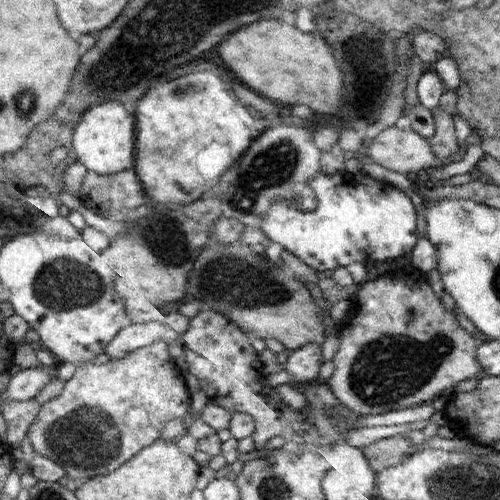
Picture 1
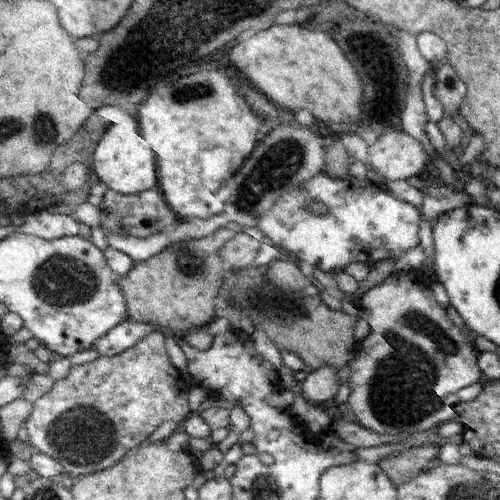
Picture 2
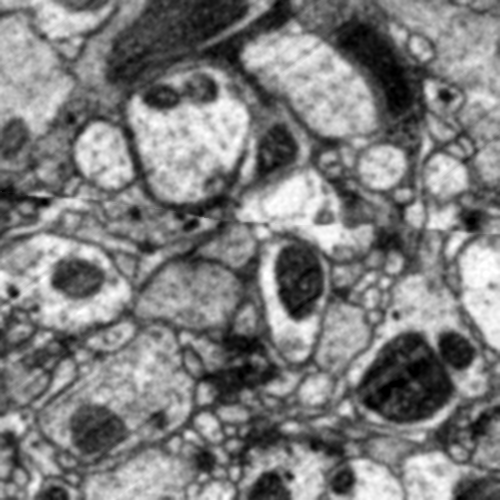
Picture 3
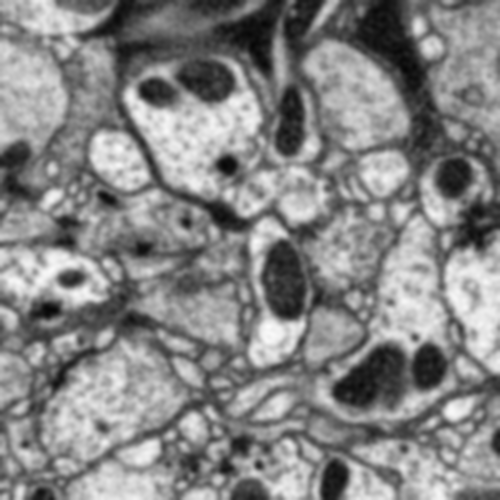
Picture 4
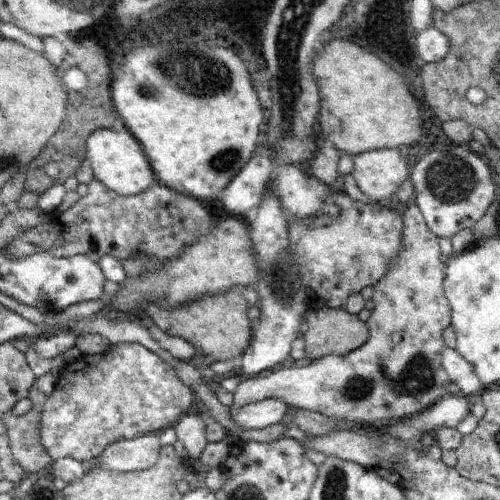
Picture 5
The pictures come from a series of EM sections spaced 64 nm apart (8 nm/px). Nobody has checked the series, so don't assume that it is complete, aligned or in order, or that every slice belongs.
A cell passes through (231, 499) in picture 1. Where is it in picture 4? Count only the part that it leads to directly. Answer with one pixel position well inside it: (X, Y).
(198, 499)

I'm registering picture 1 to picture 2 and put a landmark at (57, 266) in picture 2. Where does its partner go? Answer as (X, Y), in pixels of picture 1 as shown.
(62, 270)

